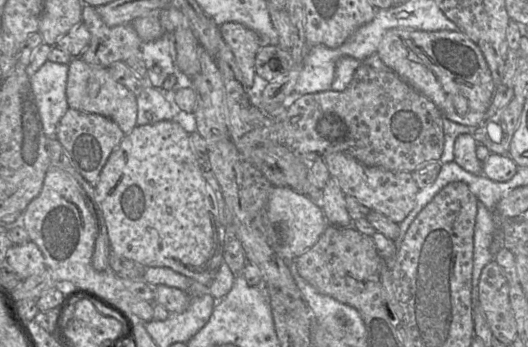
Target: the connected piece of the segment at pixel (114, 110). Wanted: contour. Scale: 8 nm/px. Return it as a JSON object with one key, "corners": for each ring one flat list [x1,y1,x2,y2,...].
{"corners":[[73,57,68,64,66,97,71,109,108,117,119,125,125,135,137,126,137,96,116,81,109,68,91,65,80,57]]}

